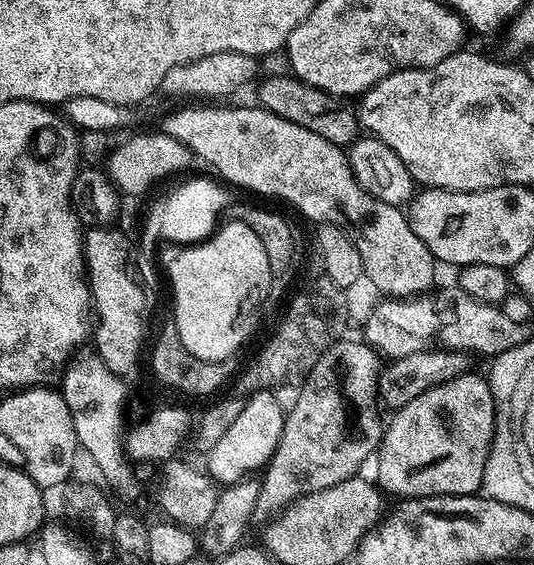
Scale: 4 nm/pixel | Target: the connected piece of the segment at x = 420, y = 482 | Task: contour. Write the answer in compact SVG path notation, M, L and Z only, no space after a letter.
M464 374L445 382L441 386L433 386L425 390L425 394L417 394L413 402L409 402L405 407L398 409L395 416L386 425L382 441L377 449L377 460L379 456L379 480L377 484L384 493L399 496L398 498L418 498L420 496L474 496L483 487L483 475L485 474L485 462L491 453L491 443L495 433L495 399L491 393L491 385L486 379L479 376Z

